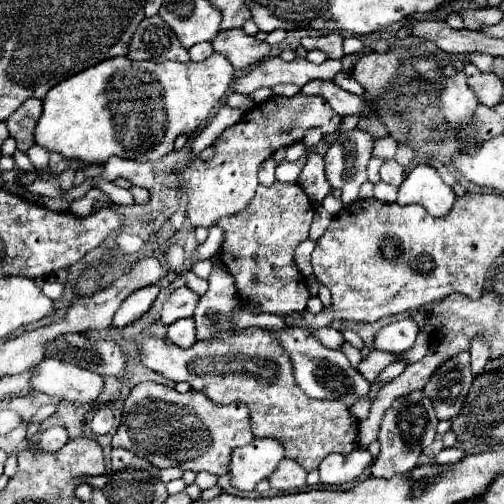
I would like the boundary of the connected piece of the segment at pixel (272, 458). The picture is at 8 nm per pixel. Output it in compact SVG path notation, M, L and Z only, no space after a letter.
M254 438L250 444L232 452L230 476L232 486L244 492L252 492L256 484L268 478L278 462L284 458L282 444L274 438Z

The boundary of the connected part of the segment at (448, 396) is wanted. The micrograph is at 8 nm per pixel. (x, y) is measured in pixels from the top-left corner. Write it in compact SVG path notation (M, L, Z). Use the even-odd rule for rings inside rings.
M468 352L456 354L438 366L438 370L430 376L430 382L422 388L422 392L432 400L438 420L450 420L460 412L472 386L472 378Z

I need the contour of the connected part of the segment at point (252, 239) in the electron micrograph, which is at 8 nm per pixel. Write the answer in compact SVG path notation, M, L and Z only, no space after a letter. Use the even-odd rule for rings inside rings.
M274 182L272 186L258 186L256 196L252 202L246 206L246 210L240 210L238 214L226 216L218 220L218 226L224 230L226 238L222 244L222 262L228 268L228 272L234 276L240 298L252 300L254 304L260 306L260 312L270 312L270 314L286 314L286 312L300 312L306 308L306 300L310 298L304 276L294 264L294 252L296 246L308 238L308 230L314 218L314 206L310 198L304 194L304 190L298 184L284 184L284 182Z

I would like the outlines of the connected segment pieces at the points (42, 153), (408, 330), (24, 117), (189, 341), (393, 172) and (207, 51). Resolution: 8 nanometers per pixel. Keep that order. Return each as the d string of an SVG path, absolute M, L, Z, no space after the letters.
M34 144L34 146L28 150L28 156L30 156L32 164L36 166L36 170L48 170L48 152L46 152L42 146Z
M406 316L406 318L400 318L400 320L380 328L376 332L374 342L376 342L378 350L384 350L384 352L404 352L404 350L408 350L414 344L418 332L420 330L418 330L416 322Z
M30 98L6 120L8 132L18 142L20 152L26 152L34 144L34 126L40 114L42 114L42 100Z
M186 318L186 320L178 320L174 324L168 326L168 340L172 340L176 346L180 348L190 348L196 342L196 330L194 330L194 320Z
M384 160L384 164L380 166L380 178L394 186L402 184L402 174L404 174L404 168L396 160Z
M194 44L190 48L190 60L206 60L212 52L212 44Z

